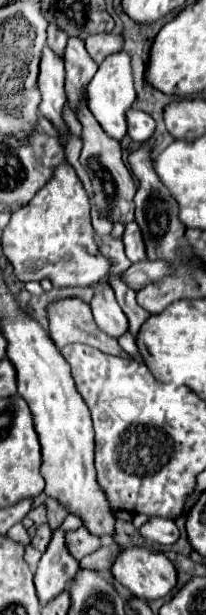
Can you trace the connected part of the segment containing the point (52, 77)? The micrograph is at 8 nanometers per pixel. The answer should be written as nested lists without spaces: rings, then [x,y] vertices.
[[[43,49],[43,59],[41,59],[41,73],[39,73],[39,89],[43,95],[43,101],[39,105],[39,111],[45,119],[51,121],[51,125],[59,133],[59,143],[67,143],[71,131],[67,123],[63,121],[63,105],[67,101],[65,89],[63,89],[63,61],[49,49]]]

